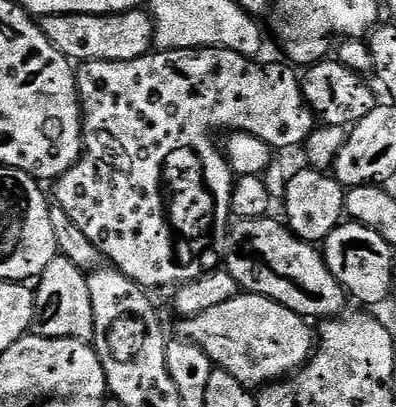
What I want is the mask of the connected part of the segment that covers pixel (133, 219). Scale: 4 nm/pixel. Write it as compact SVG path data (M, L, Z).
M174 48L156 50L142 58L134 58L126 62L110 62L109 60L86 60L76 68L76 88L80 91L80 106L84 122L84 146L77 160L66 174L54 181L56 197L54 202L70 214L70 219L78 225L78 230L98 246L101 257L117 272L126 274L134 283L145 290L152 288L168 288L189 284L217 271L230 251L230 223L232 215L232 186L234 173L228 164L228 157L218 145L212 141L212 132L245 132L254 138L262 138L273 150L280 148L299 149L308 139L318 121L312 115L312 108L304 100L304 89L301 77L295 67L284 64L256 64L255 59L238 54L229 48Z

